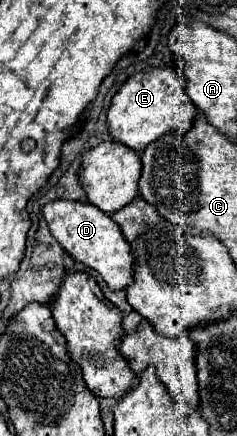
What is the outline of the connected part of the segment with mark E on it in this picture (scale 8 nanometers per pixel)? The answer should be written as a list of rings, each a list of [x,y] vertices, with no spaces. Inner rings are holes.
[[[151,67],[151,73],[133,73],[113,95],[111,107],[107,111],[107,127],[113,139],[141,153],[145,145],[155,141],[155,137],[165,135],[167,131],[187,133],[195,115],[197,107],[185,91],[185,79],[171,67]]]

